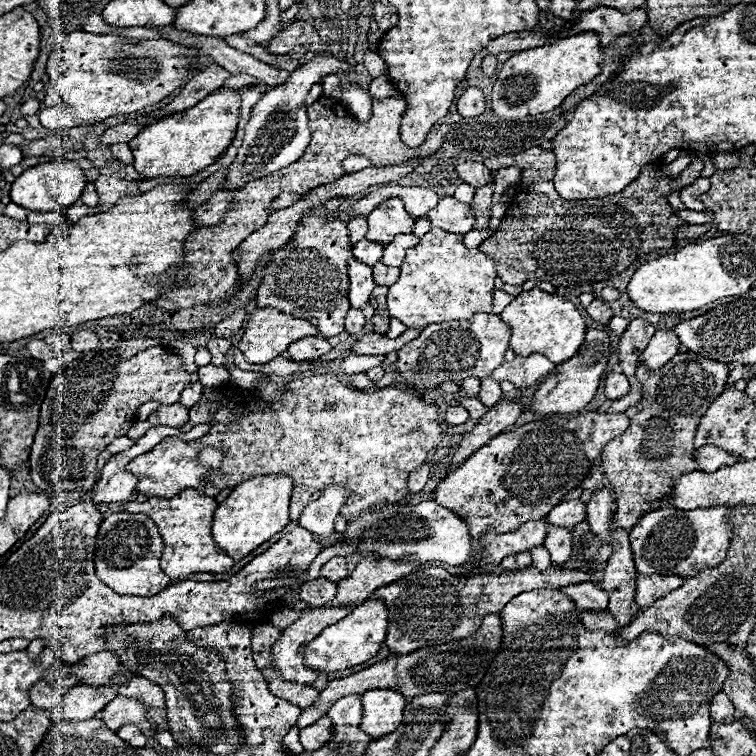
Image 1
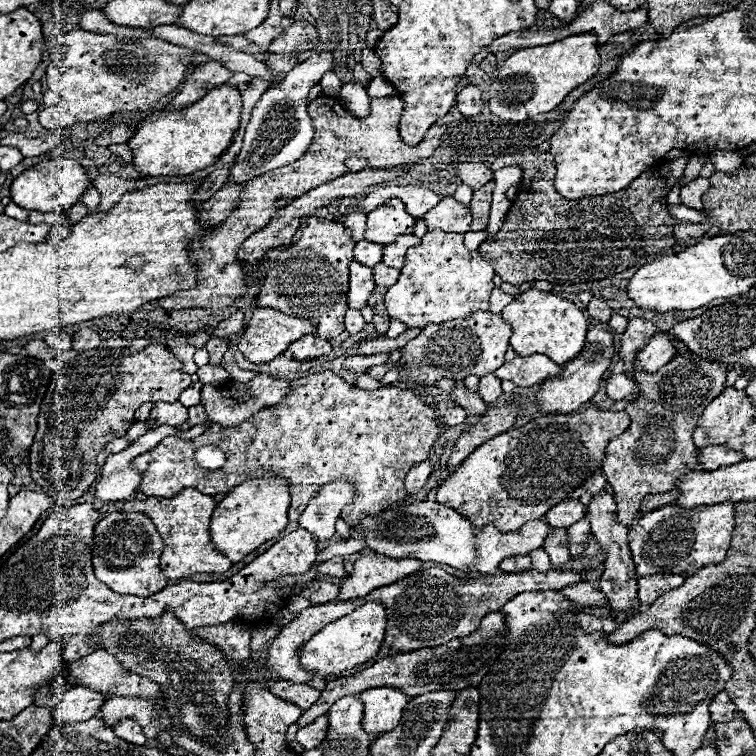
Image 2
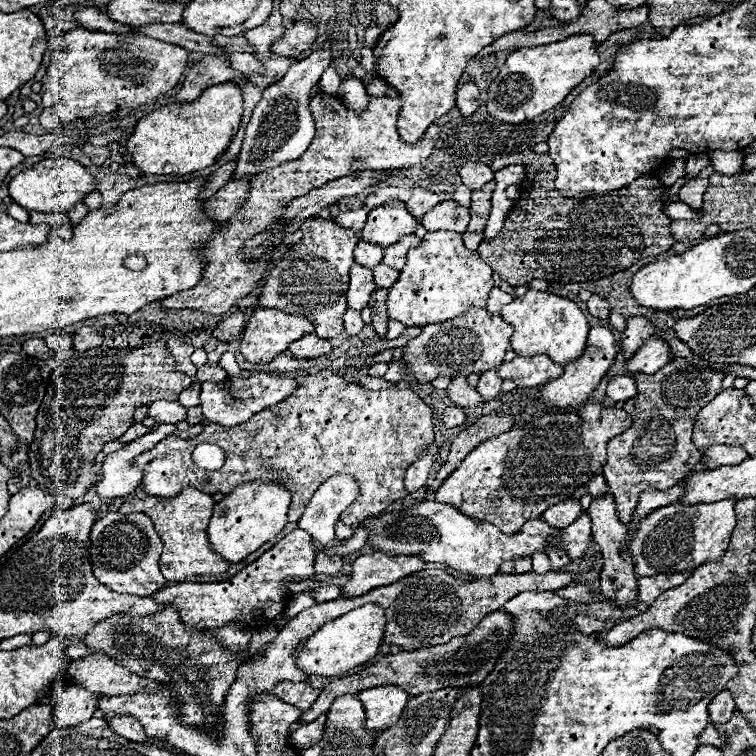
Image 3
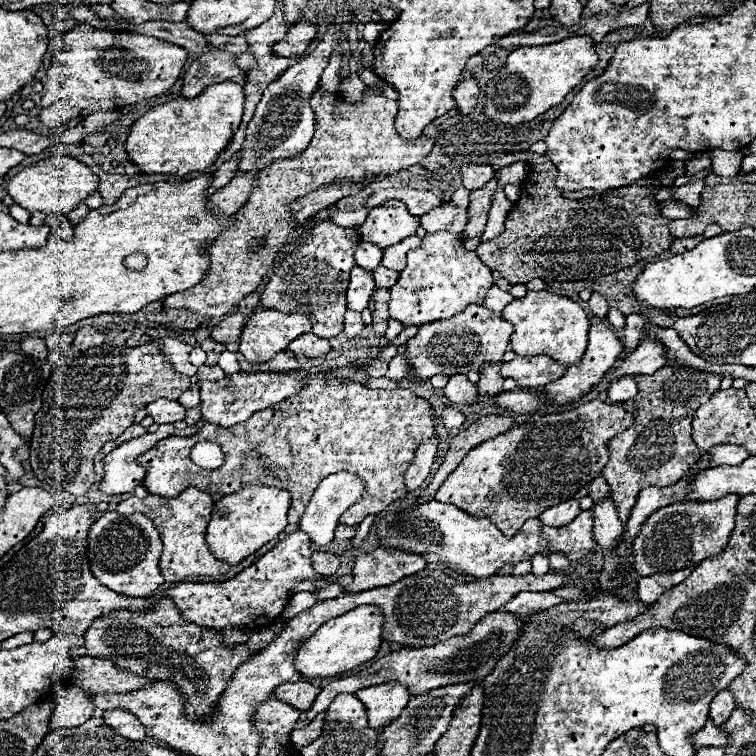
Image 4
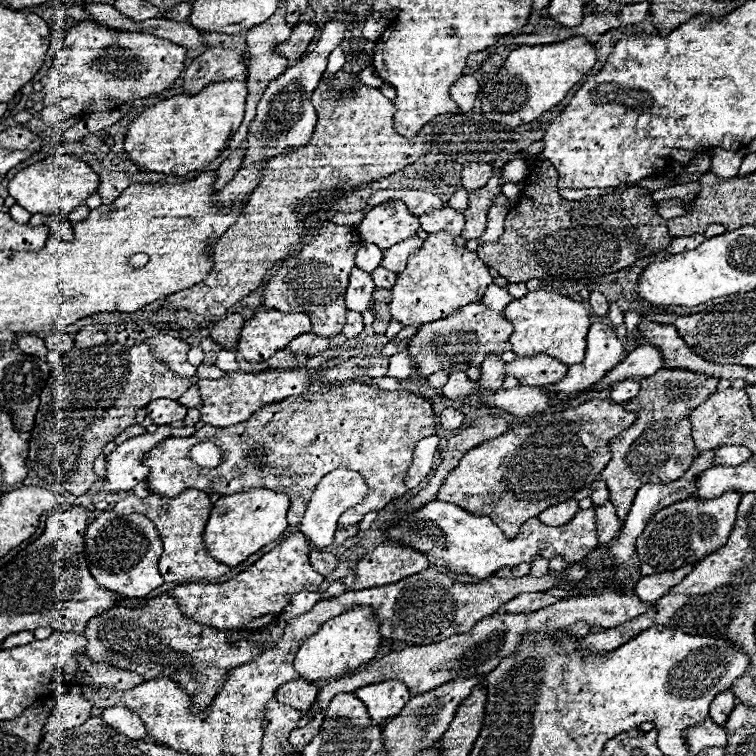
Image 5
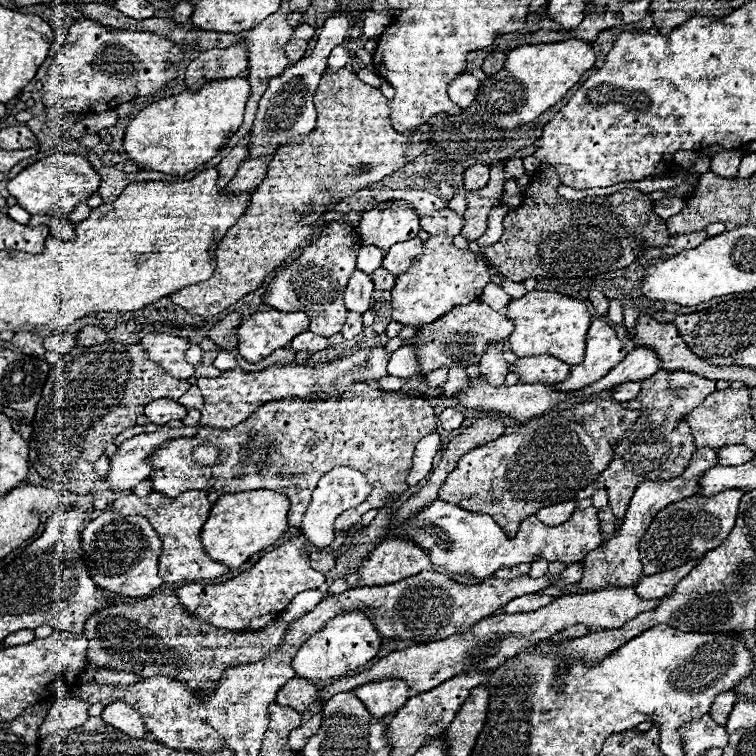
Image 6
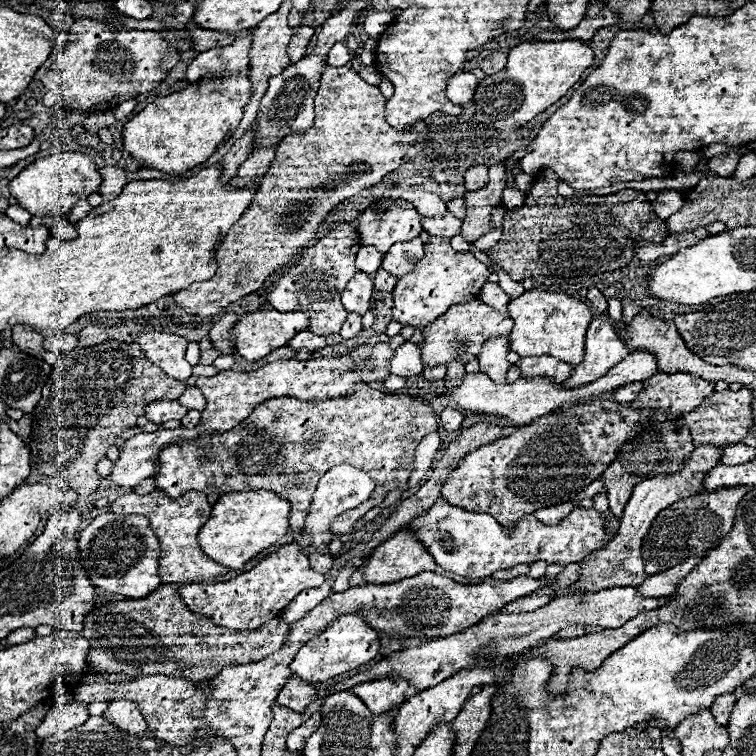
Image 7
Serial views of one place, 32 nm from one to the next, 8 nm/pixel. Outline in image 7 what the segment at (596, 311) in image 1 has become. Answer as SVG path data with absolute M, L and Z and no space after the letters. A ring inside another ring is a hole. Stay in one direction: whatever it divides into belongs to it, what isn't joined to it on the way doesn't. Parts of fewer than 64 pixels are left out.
M590 288L586 298L594 304L594 308L596 308L598 312L606 312L606 308L608 308L608 304L606 304L606 296L604 296L598 288Z

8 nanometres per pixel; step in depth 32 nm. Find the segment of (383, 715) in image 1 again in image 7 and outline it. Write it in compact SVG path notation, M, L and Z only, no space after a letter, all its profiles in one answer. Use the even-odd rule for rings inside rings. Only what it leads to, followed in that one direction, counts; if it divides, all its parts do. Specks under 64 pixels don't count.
M382 678L350 688L350 692L360 696L360 700L364 700L370 712L376 714L384 714L388 710L396 710L398 706L402 706L406 700L406 690L408 682L402 678Z

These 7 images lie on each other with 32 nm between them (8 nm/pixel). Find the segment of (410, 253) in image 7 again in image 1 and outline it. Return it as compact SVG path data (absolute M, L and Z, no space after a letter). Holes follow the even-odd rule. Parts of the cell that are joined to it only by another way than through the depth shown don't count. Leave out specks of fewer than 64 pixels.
M400 234L400 236L394 236L392 242L388 242L384 246L384 256L382 256L382 262L386 266L402 266L402 260L406 256L406 250L416 246L418 244L418 238L414 234Z

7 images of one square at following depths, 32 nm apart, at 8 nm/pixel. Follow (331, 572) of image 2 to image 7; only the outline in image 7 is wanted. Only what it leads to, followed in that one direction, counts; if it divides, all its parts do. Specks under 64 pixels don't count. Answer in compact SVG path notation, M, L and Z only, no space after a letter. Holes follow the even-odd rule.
M310 554L310 566L314 572L326 574L334 564L334 556L330 554Z

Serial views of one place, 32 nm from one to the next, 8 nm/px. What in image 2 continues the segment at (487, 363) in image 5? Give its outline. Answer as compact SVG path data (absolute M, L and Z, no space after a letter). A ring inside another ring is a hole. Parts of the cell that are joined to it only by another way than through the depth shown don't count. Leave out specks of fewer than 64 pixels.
M488 374L488 376L482 376L480 378L480 388L478 388L478 394L482 396L484 404L492 404L500 398L502 390L500 390L500 380L494 376L494 374Z

